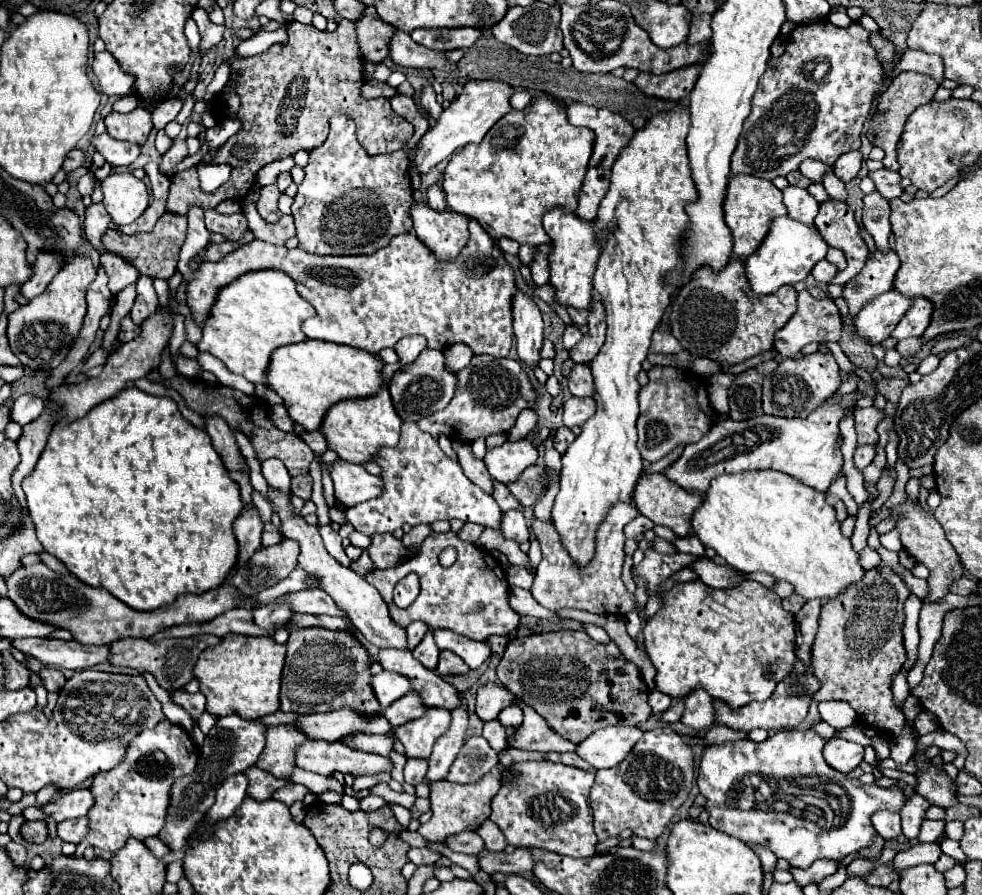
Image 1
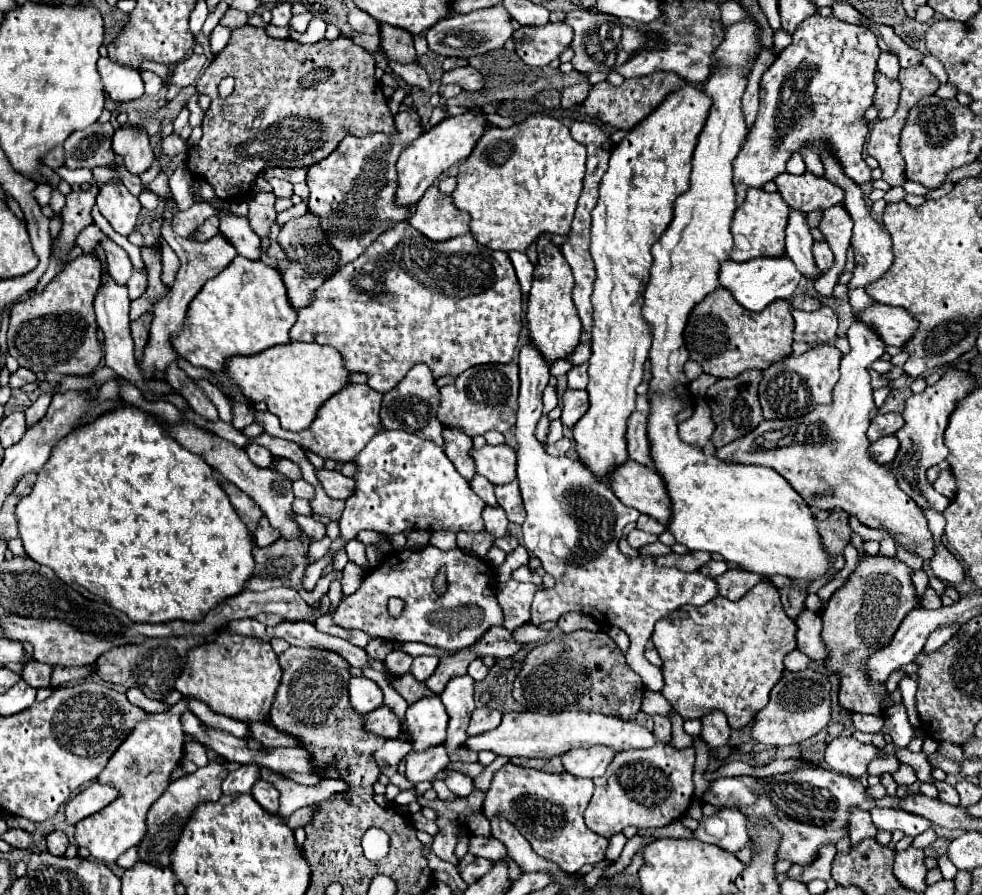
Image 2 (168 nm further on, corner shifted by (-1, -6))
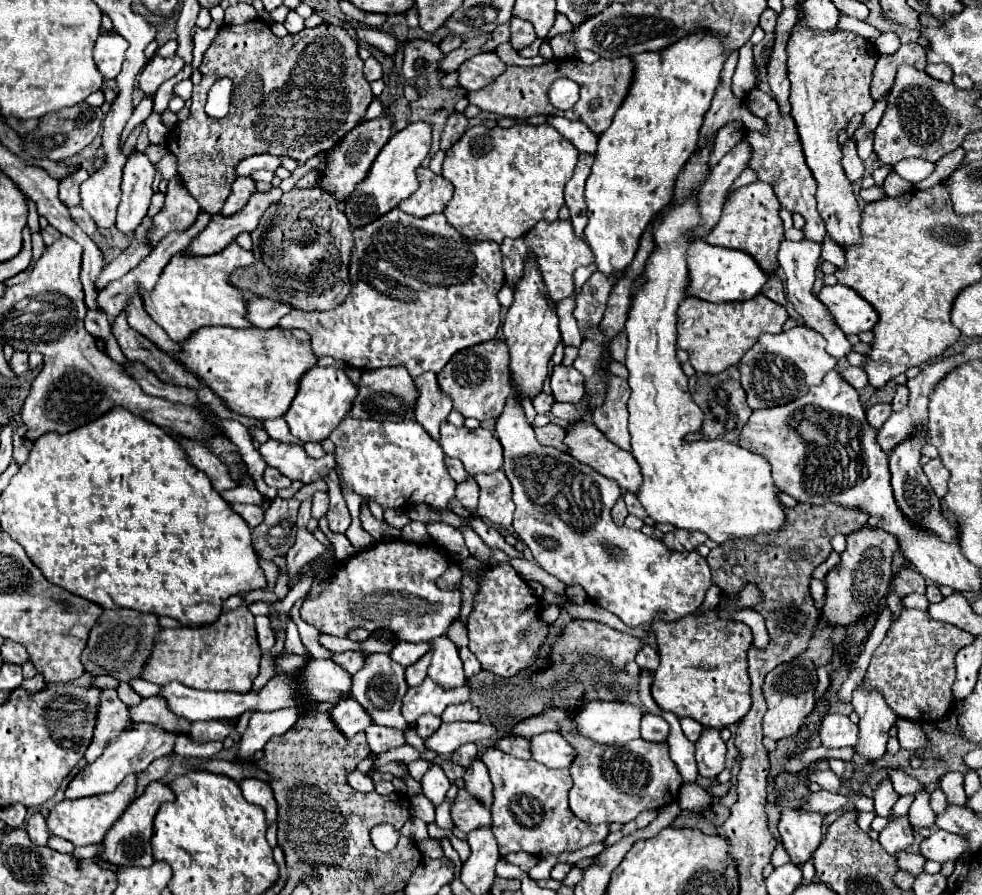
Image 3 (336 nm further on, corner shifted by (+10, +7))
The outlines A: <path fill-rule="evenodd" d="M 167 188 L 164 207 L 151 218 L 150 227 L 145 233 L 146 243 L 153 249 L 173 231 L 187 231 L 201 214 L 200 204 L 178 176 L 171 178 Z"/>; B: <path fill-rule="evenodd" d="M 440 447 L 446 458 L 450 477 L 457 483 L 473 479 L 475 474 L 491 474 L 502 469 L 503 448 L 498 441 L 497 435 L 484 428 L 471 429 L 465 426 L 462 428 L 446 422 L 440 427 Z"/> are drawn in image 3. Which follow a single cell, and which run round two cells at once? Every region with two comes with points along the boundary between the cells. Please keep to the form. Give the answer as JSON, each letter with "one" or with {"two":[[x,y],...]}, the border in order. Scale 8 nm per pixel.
{"A":"one","B":{"two":[[446,457],[456,457],[472,477]]}}

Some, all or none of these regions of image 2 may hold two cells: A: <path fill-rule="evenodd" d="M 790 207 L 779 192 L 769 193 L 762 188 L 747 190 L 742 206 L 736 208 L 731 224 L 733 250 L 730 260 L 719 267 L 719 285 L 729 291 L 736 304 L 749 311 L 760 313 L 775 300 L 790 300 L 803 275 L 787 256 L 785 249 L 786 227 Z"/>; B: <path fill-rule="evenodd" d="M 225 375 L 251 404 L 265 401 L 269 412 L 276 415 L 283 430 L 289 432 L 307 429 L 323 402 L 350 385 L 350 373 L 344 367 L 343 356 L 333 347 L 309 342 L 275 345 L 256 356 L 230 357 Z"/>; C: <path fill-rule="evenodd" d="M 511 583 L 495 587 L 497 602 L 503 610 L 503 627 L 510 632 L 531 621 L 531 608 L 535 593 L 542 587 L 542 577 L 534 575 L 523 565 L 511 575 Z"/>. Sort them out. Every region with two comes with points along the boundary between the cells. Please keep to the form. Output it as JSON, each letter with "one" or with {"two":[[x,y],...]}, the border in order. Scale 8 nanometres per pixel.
{"A":{"two":[[785,255],[778,257],[755,257],[742,262],[730,260]]},"B":"one","C":{"two":[[512,582],[526,583],[529,581],[539,587]]}}

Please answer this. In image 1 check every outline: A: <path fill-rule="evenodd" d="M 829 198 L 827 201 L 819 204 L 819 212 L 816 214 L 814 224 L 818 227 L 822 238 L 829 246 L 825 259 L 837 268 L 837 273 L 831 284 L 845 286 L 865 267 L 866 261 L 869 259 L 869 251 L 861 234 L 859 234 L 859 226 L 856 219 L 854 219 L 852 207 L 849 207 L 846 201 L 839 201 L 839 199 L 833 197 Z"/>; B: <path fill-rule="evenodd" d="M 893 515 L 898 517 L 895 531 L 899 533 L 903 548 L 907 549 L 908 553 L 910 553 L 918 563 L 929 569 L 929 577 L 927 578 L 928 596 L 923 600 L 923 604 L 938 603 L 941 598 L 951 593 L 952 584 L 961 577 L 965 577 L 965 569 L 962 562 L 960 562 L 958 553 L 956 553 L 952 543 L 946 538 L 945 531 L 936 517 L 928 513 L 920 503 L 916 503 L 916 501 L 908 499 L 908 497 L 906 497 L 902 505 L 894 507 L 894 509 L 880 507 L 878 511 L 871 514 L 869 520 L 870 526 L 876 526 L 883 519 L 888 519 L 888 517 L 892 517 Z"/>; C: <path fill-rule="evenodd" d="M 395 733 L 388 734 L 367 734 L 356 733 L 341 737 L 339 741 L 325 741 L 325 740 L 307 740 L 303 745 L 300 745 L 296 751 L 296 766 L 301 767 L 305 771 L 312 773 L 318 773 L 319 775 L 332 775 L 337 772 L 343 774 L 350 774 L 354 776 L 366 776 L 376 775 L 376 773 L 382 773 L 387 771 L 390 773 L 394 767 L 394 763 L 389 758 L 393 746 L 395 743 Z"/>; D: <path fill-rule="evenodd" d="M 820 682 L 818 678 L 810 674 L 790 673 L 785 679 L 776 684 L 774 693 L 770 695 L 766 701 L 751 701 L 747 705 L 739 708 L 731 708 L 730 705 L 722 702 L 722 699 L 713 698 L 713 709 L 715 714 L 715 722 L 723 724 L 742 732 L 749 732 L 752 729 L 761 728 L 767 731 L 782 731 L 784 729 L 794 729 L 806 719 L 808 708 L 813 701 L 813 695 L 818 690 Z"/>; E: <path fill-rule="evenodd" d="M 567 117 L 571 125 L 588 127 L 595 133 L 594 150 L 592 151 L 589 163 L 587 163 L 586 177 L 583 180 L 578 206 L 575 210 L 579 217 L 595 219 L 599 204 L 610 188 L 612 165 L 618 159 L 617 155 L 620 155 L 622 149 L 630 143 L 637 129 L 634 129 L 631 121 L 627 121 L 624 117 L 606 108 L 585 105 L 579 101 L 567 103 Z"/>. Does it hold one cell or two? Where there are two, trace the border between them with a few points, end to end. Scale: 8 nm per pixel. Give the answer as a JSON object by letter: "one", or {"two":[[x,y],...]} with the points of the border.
{"A":{"two":[[829,246],[838,247],[847,257],[846,266],[837,271]]},"B":"one","C":{"two":[[338,741],[358,750],[388,757]]},"D":"one","E":"one"}

